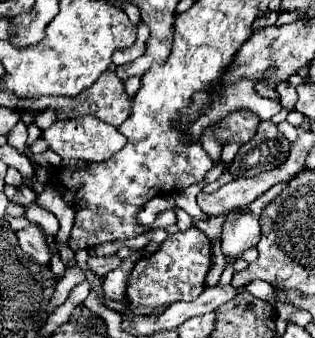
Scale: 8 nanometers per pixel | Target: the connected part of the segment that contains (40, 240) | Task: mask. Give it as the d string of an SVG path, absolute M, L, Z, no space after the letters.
M30 224L28 228L18 230L16 236L18 236L20 248L26 254L30 254L38 264L42 264L42 266L50 264L50 250L48 250L46 238L44 238L42 230L38 228L38 224Z

